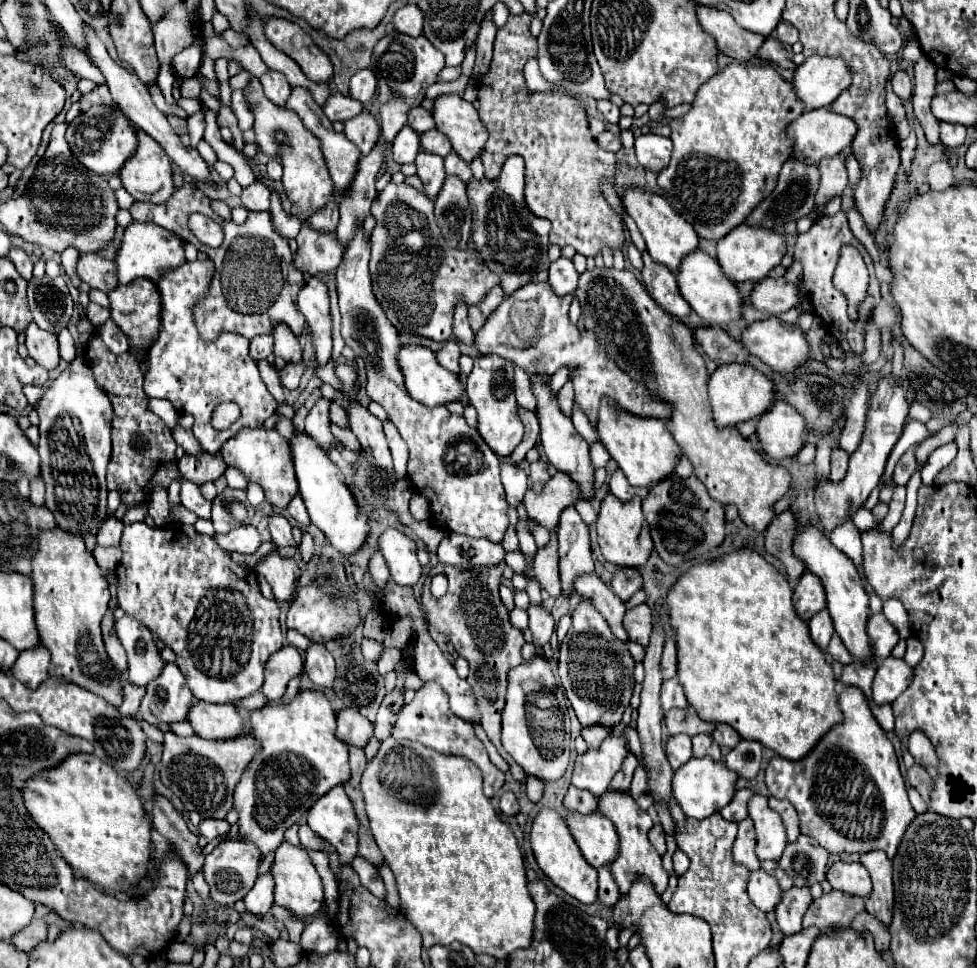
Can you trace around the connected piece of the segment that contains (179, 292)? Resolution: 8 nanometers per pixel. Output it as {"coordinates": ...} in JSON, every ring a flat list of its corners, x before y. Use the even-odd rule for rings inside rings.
{"coordinates":[[195,260,195,262,185,262,177,270,165,272,161,276,161,280,157,280,157,288,159,288,161,300,163,300,163,312,161,312,163,316,161,316,159,338,149,350,149,360,147,360,149,368,147,368,147,374,145,374,145,394,169,400,179,414,191,414,195,418,193,434,195,434,199,446,209,454,219,454,223,444,229,438,233,438,233,434,237,434,237,430,241,430,245,426,261,428,265,424,265,420,277,412,277,402,267,392,265,382,263,382,263,378,259,374,257,362,249,356,249,340,245,336,235,334,235,332,221,332,213,342,205,342,199,336,199,330,197,330,195,320,193,320,193,308,195,308,197,300,205,296,205,290,211,288,213,274,215,274,213,260,205,260,205,262],[223,402,239,404,241,418,231,428,219,432,219,430,215,430,211,426,211,410,215,410,215,406,219,406]]}

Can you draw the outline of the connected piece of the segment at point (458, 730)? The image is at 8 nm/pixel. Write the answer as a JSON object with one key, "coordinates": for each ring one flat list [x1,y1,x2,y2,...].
{"coordinates":[[425,682,425,686,415,692,413,702,403,706,403,710,399,714,399,720,397,720,397,726,393,728,391,736,395,740,417,740,423,746,433,748,441,754,453,754,453,756,469,758,471,762,475,762,479,766,479,770,483,774,483,794,487,798,493,798,501,790,501,786,505,784,505,774,491,764,483,742,475,736,473,726,467,724,465,720,457,718,451,712,449,696,445,694,445,690,437,682]]}

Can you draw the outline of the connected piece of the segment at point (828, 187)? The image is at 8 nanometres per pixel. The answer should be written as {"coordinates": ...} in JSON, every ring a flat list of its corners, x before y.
{"coordinates":[[837,154,833,158,823,158,819,162,821,170,821,186,815,198,817,206,827,204,835,194,841,194,843,188,847,186,847,166,845,166,845,156]]}

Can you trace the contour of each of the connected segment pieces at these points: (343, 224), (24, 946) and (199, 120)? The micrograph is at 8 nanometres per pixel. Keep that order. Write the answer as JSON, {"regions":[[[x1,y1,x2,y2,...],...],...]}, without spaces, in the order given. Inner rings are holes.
{"regions":[[[377,144,373,150,361,158,357,178,347,192,345,198,341,198,341,220,337,226,337,236,343,242,343,246,349,244,349,238,353,238,359,224,363,224,365,216,369,214,371,202,375,198,375,180,379,176,381,164,385,160,385,146]],[[33,920,25,930,21,930,21,934,11,938,13,946,17,946,17,950,33,950,37,944,47,940,47,926,49,924,43,920]],[[195,112,193,116,189,116,189,132,191,132,191,146,195,148,197,142,203,138,203,130,205,130,205,114,203,112]]]}

